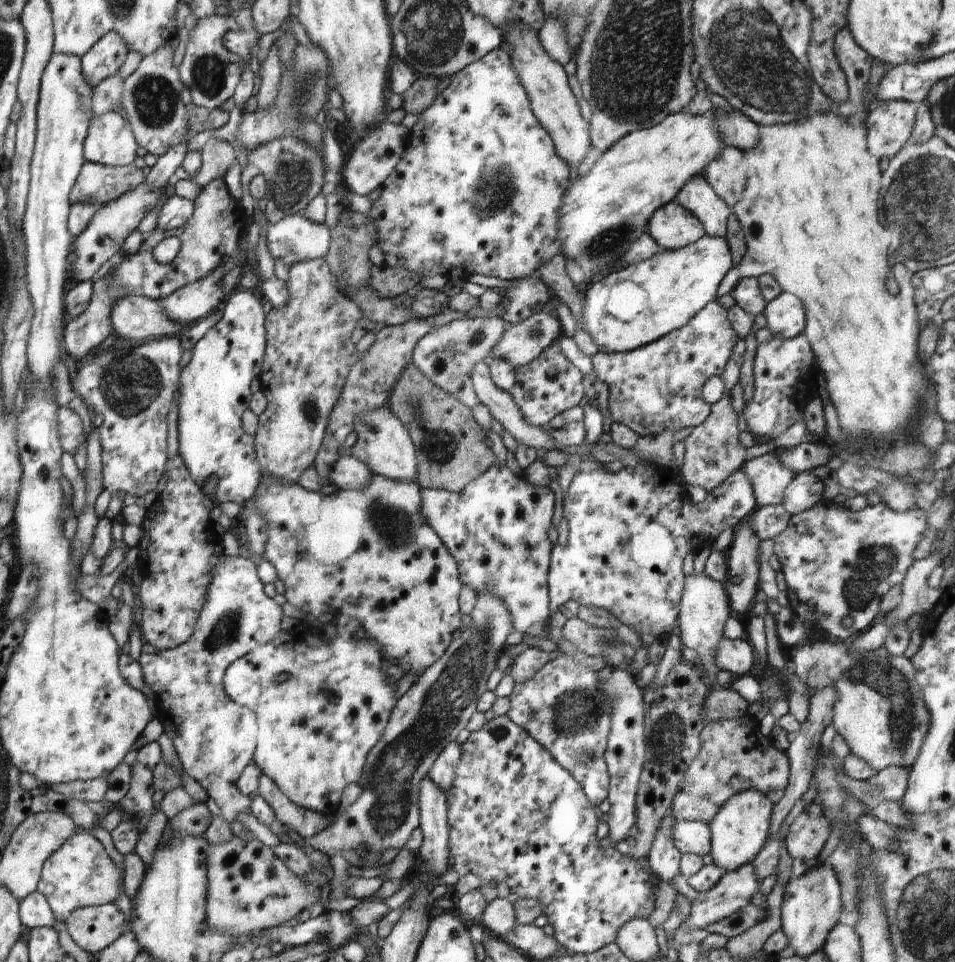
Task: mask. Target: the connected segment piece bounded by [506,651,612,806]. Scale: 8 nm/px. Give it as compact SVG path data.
M562 651L562 655L549 660L533 677L521 683L515 683L509 695L510 708L506 715L524 728L538 744L541 744L554 760L567 770L582 787L586 798L594 805L606 800L609 793L609 772L603 754L608 744L609 723L612 716L612 701L599 687L597 672L583 666L574 659L573 654Z

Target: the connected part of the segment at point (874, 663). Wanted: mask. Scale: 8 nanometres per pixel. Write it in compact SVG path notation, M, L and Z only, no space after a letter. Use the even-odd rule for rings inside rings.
M812 642L803 644L790 660L794 672L807 690L820 691L829 688L837 696L833 708L832 724L841 734L851 753L865 760L877 772L887 766L910 768L918 756L924 736L930 724L930 713L921 697L919 684L915 681L915 668L911 659L892 656L885 646L871 651L851 651L844 642Z

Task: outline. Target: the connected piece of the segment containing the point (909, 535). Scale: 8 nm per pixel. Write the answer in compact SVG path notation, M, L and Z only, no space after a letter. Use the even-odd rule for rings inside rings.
M882 500L856 512L833 502L820 501L800 514L791 515L784 532L774 538L773 551L778 556L787 588L800 601L794 612L802 624L808 626L808 635L814 626L824 630L828 638L846 640L848 636L870 628L880 618L877 606L883 594L894 585L901 584L915 561L912 552L916 544L926 536L926 517L925 509L914 507L906 512L896 512ZM846 616L852 618L850 626L844 626L842 622Z

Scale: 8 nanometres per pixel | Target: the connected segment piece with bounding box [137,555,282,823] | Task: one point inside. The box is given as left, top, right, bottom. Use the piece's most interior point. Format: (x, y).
(215, 739)

